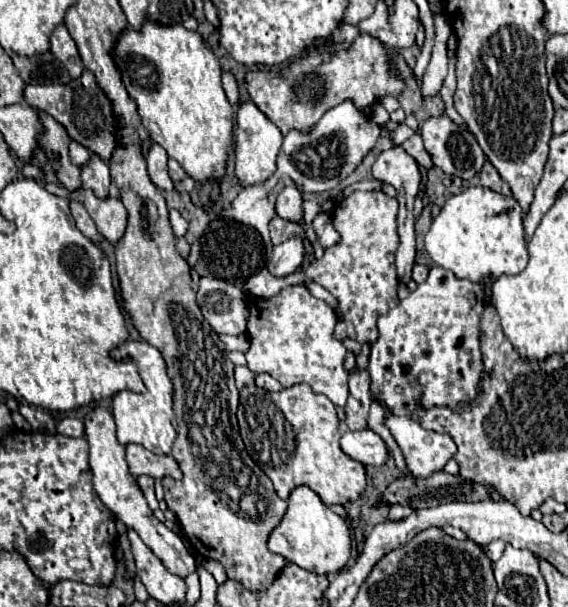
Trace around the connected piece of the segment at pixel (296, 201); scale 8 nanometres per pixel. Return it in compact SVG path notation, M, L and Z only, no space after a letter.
M286 186L276 198L276 214L288 222L302 220L302 194L294 186Z

